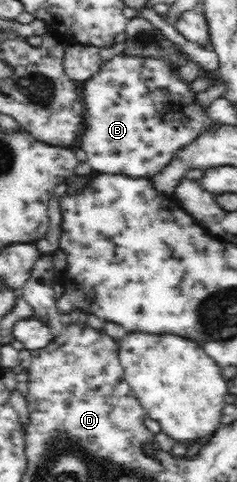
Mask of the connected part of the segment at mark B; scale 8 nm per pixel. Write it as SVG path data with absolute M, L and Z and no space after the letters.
M114 56L104 61L101 69L82 83L83 103L86 110L86 130L81 149L87 154L88 166L95 174L127 174L134 178L152 179L170 160L170 152L190 142L198 130L211 120L200 105L194 103L187 82L178 78L172 68L156 58Z

